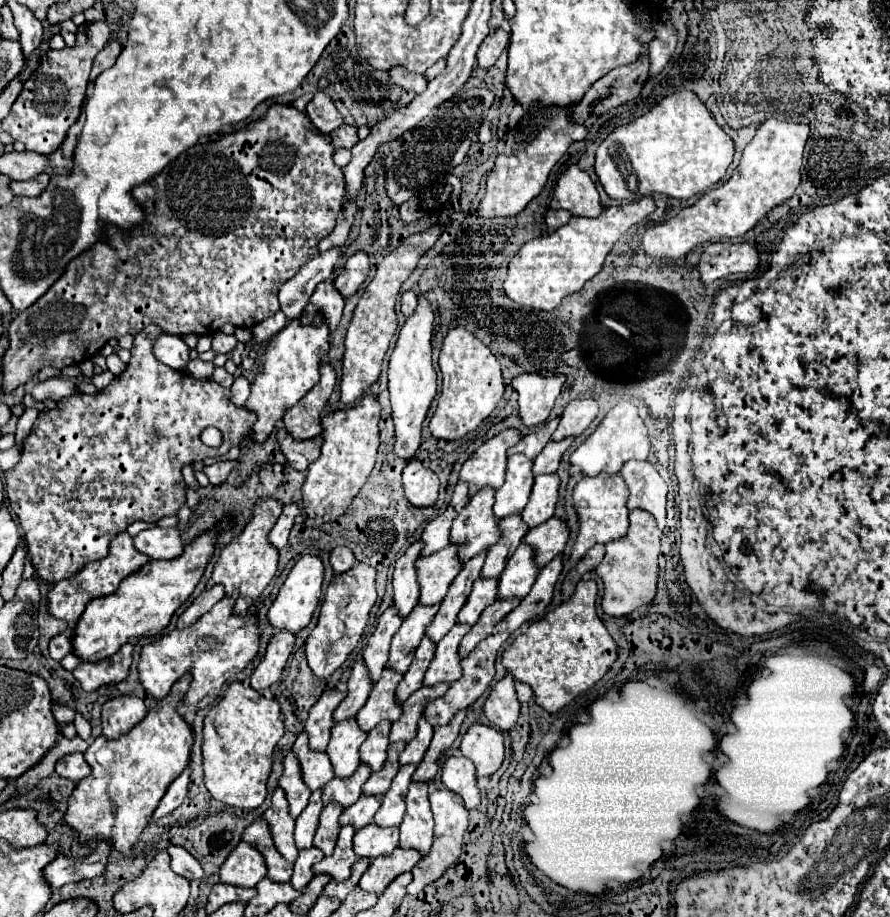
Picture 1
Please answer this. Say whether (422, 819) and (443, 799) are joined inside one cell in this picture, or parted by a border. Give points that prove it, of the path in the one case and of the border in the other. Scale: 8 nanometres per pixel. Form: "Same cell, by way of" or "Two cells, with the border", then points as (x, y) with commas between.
Two cells, with the border (423, 857), (430, 851), (434, 837), (435, 820), (429, 801), (429, 793), (432, 788)

